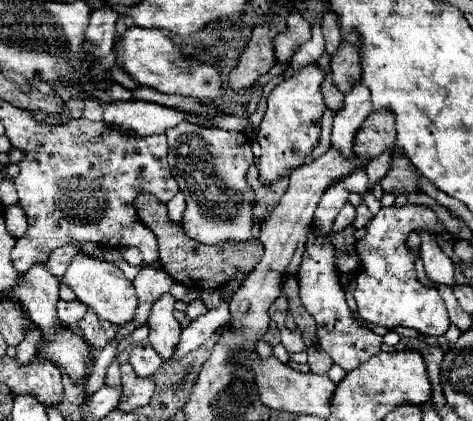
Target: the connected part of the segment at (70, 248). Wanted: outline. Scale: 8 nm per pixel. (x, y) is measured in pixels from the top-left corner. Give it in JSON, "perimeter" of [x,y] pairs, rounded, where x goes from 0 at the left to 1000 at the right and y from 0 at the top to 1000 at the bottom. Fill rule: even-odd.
{"perimeter":[[[140,580],[140,584],[127,584],[127,589],[118,589],[110,603],[106,603],[106,618],[101,618],[101,641],[114,651],[114,656],[131,656],[135,646],[140,646],[140,637],[144,637],[144,627],[148,627],[148,618],[152,618],[152,608],[161,603],[169,594],[169,584],[165,580]]]}

